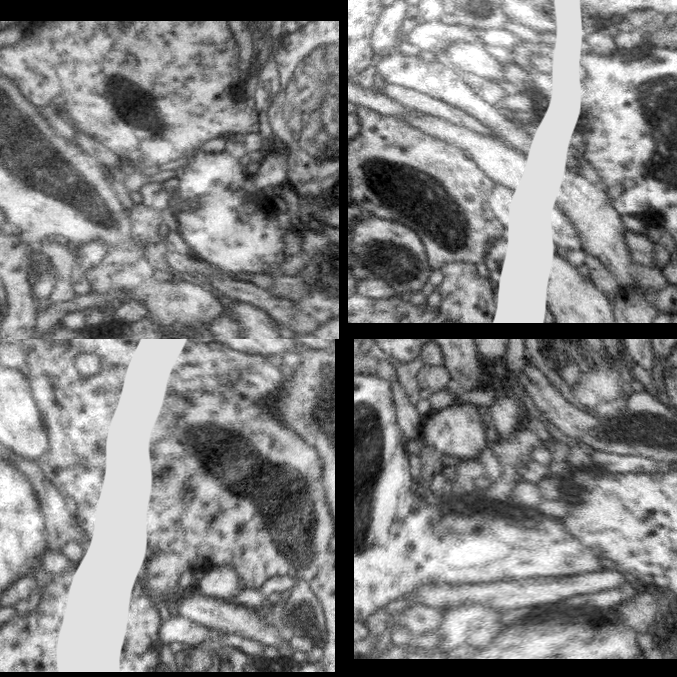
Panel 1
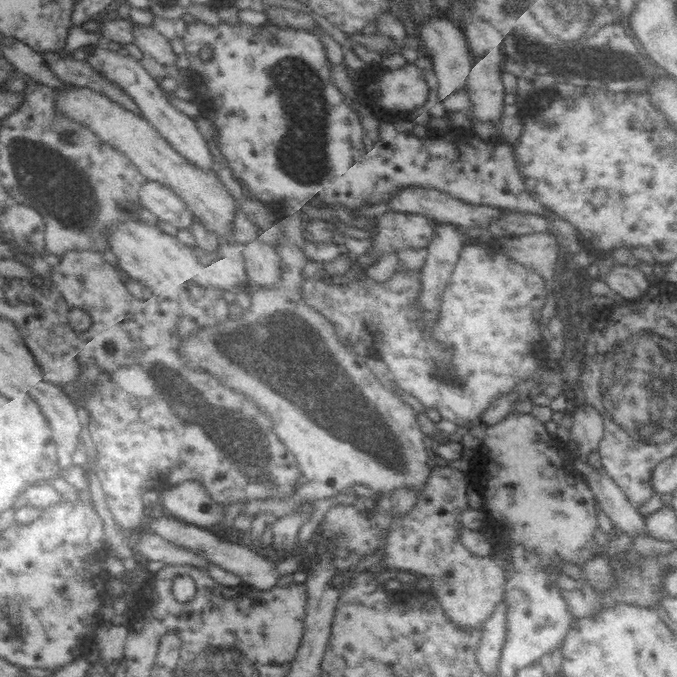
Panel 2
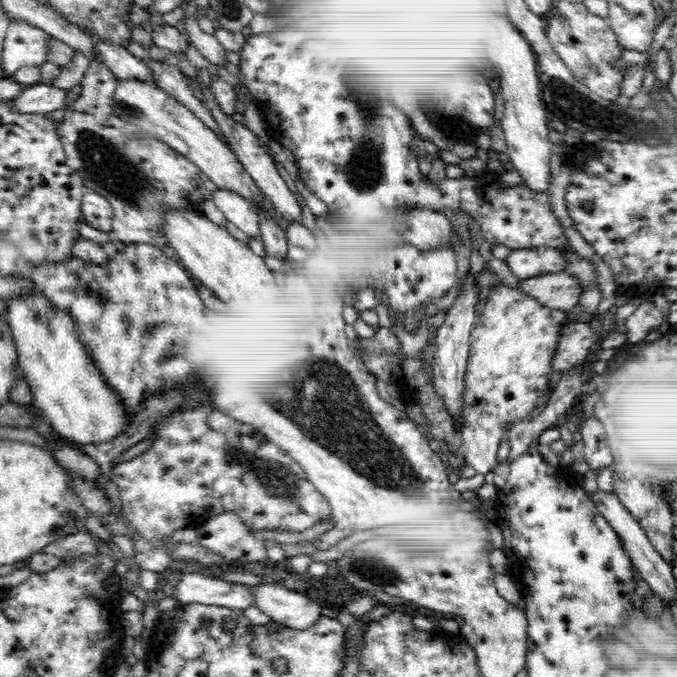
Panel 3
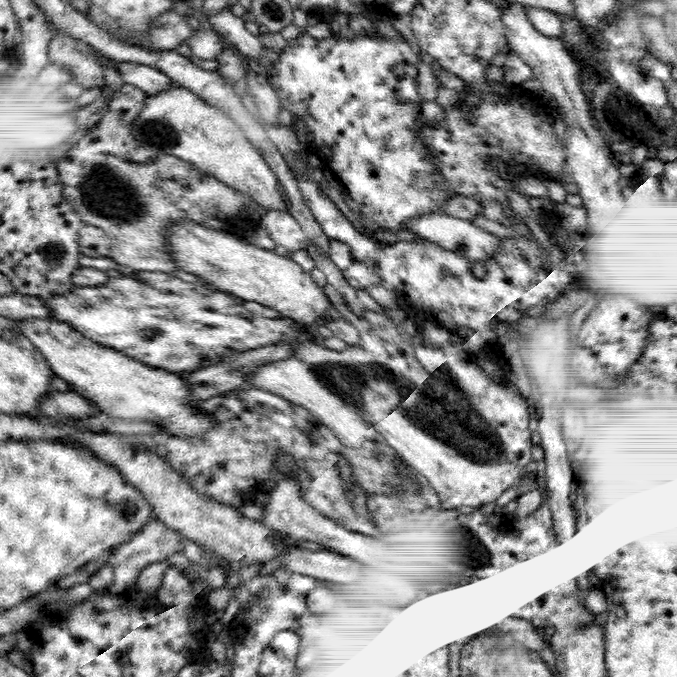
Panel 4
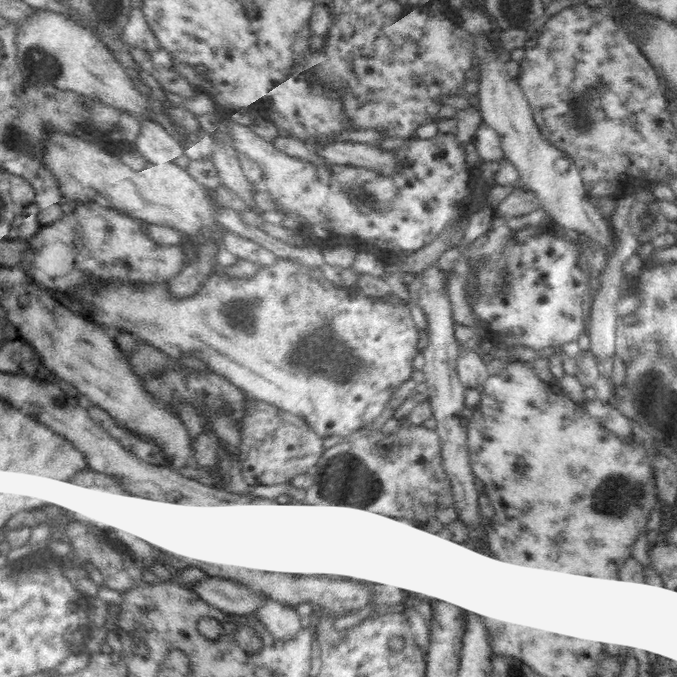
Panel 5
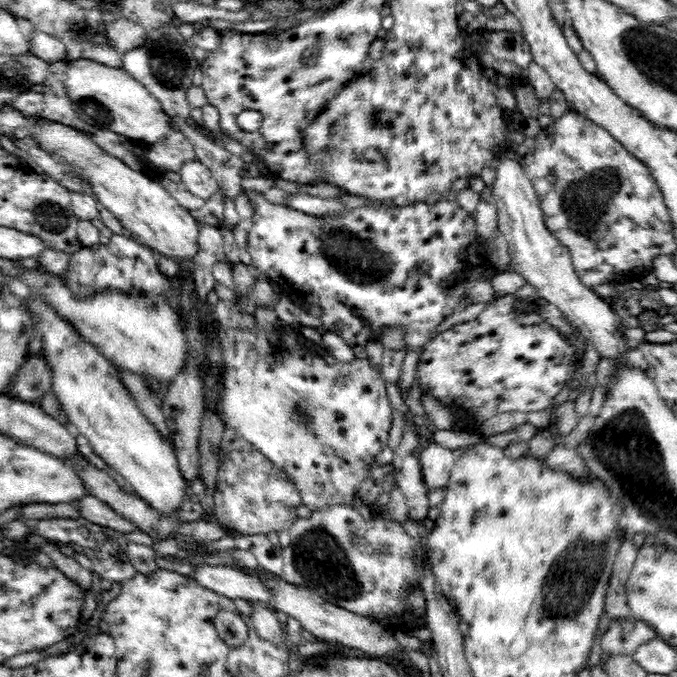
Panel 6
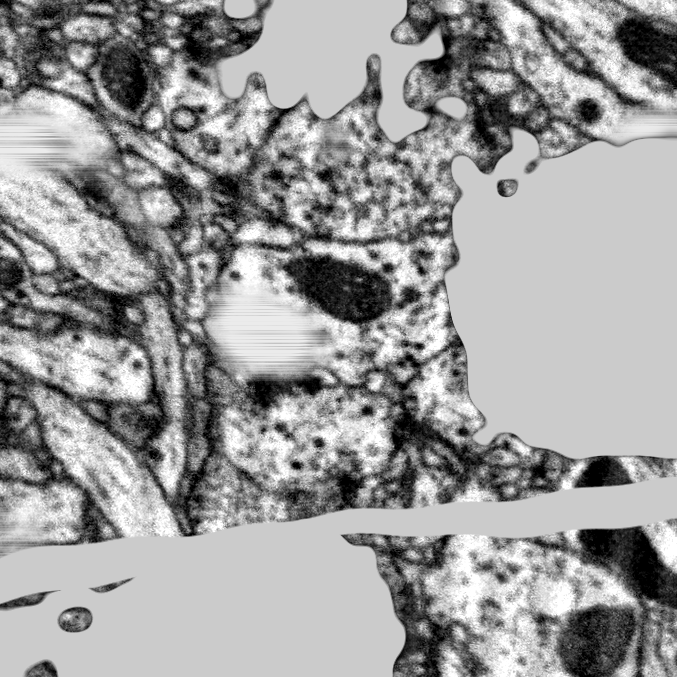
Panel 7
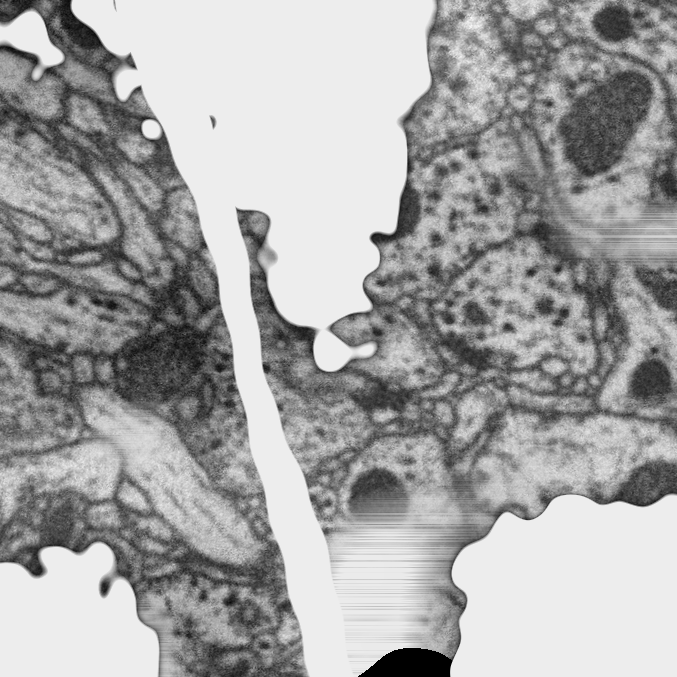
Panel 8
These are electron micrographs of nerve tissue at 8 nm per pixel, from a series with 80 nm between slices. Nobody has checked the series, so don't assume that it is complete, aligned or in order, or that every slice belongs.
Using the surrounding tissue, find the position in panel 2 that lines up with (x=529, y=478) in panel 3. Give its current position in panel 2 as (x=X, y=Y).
(x=509, y=439)

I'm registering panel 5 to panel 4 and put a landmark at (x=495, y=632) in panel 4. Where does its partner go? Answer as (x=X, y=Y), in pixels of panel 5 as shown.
(x=356, y=598)

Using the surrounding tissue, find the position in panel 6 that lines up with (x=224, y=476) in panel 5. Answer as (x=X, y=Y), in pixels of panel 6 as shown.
(x=202, y=514)

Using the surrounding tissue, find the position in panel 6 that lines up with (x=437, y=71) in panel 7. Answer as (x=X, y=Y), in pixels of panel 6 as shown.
(x=476, y=55)

